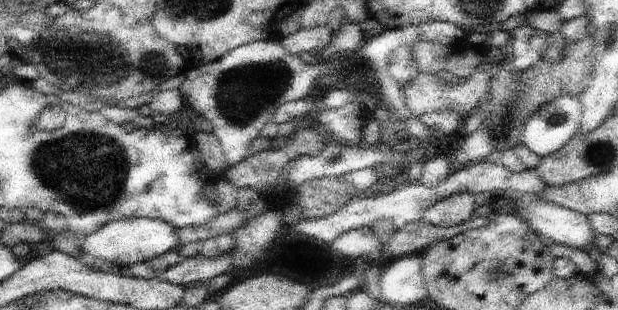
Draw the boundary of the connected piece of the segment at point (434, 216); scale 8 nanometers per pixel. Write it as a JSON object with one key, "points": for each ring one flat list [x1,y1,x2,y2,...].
{"points":[[455,193,425,211,423,218,438,227,457,226,474,217,476,207,471,193]]}

